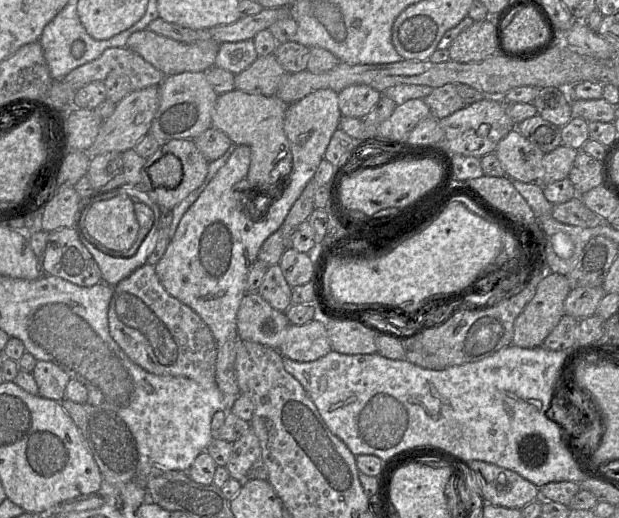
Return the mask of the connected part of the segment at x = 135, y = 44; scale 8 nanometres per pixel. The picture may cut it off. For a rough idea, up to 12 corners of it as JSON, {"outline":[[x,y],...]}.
{"outline":[[149,29],[126,47],[165,77],[205,72],[220,43],[179,42]]}

